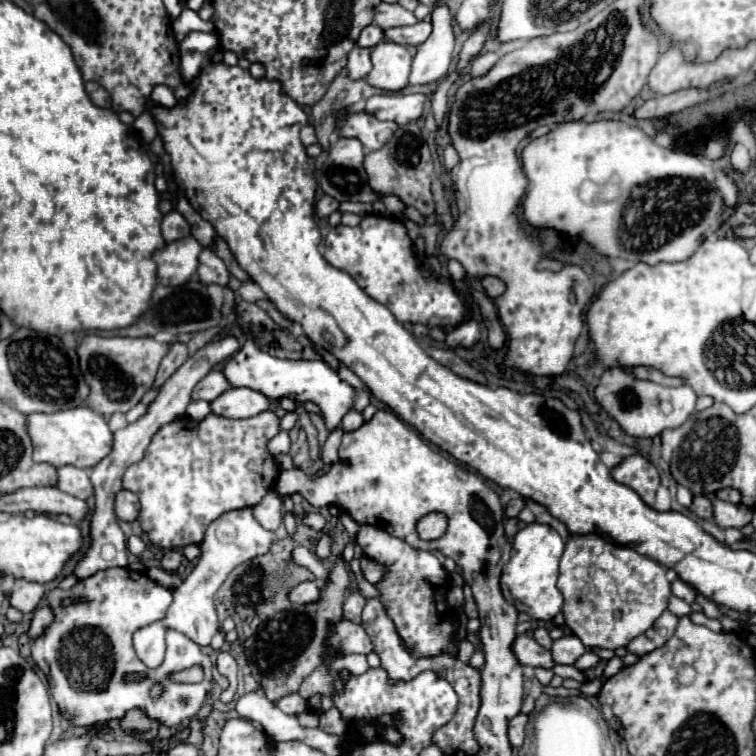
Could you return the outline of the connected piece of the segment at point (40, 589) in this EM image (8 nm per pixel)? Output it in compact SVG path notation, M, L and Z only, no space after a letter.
M14 580L8 590L8 602L20 612L34 612L44 596L44 586L28 580Z

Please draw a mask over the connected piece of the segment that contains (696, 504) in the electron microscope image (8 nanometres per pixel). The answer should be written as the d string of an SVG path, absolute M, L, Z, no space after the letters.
M694 496L694 502L692 502L690 510L692 510L698 518L704 518L704 520L710 520L710 518L714 516L714 512L712 512L712 502L710 502L710 498L706 498L706 496Z

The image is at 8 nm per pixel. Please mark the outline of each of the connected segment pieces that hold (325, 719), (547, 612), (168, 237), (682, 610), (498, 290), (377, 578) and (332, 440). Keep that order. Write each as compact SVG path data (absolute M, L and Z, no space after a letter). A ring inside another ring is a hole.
M332 708L332 710L322 712L320 714L320 726L328 734L346 734L350 730L338 708Z
M532 522L526 524L522 530L518 530L512 542L512 556L500 576L502 594L506 596L508 602L516 606L518 612L528 614L532 620L550 622L562 610L562 594L556 588L558 562L562 552L564 552L564 540L554 528Z
M176 210L168 212L162 220L162 236L166 242L172 242L172 240L178 240L178 238L184 238L190 234L190 228L188 228L188 222L184 220L184 216Z
M670 596L670 604L668 604L668 610L672 612L672 614L676 614L678 618L680 616L688 616L692 610L690 610L690 606L684 602L684 600L680 600L680 598L676 598L676 596Z
M486 276L486 278L482 278L482 288L486 290L486 294L488 294L490 298L496 298L496 296L500 296L500 294L506 290L504 282L502 282L500 278L496 278L496 276Z
M366 556L360 558L360 568L362 568L362 572L364 572L364 578L366 578L368 582L372 582L372 584L382 582L384 576L388 574L388 568L386 568L384 564L380 564L380 562L376 562L376 560L370 560L370 558L366 558Z
M336 428L336 430L328 436L328 440L326 440L324 448L322 448L322 462L324 462L324 464L332 466L332 464L338 464L338 462L340 462L338 446L340 446L342 434L344 434L344 432L340 432L340 428Z

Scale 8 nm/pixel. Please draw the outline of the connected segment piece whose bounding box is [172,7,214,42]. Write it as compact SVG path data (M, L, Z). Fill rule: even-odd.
M185 7L182 16L179 16L172 23L172 31L174 32L174 36L176 36L176 40L181 42L190 33L190 30L214 32L214 24L200 20L200 16L196 12L192 12L192 10Z

